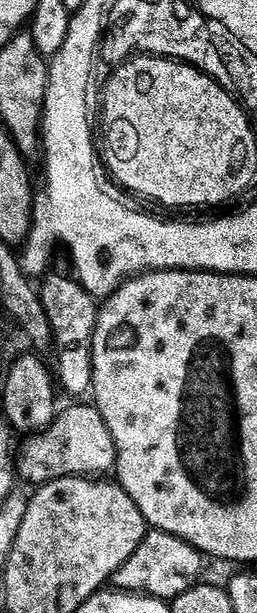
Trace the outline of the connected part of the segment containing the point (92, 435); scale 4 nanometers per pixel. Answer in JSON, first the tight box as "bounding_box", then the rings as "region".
{"bounding_box":[18,406,116,486],"region":[[[94,406],[68,408],[59,413],[53,424],[44,432],[29,435],[24,445],[18,448],[18,476],[29,480],[32,486],[49,484],[63,476],[103,477],[116,466],[114,438]]]}

